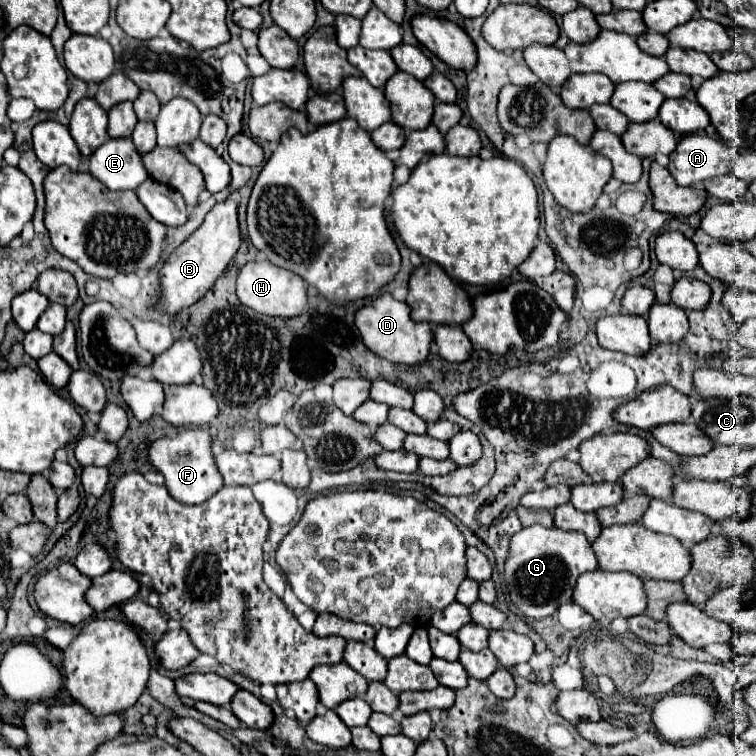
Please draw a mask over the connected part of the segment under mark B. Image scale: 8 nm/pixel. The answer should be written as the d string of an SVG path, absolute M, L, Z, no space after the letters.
M227 197L211 209L201 227L181 247L177 247L175 253L171 253L165 267L161 269L161 307L167 313L179 313L181 309L197 303L213 287L213 281L223 275L239 245L241 233L237 221L237 201Z

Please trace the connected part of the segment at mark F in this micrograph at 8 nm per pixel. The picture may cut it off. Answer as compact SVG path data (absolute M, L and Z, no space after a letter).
M183 429L173 437L163 437L151 443L149 459L165 475L165 485L177 501L185 505L199 505L223 487L223 477L215 465L211 443L211 433L205 429Z

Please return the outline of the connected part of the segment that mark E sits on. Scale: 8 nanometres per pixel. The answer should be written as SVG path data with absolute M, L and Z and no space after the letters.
M129 139L105 141L91 155L89 171L111 191L135 191L149 177L141 163L141 155L137 149L133 149L133 143Z

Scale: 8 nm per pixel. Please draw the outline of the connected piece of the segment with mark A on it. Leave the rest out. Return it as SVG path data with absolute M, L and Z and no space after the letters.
M687 135L671 155L669 171L677 185L689 187L729 171L731 153L725 143L707 135Z

